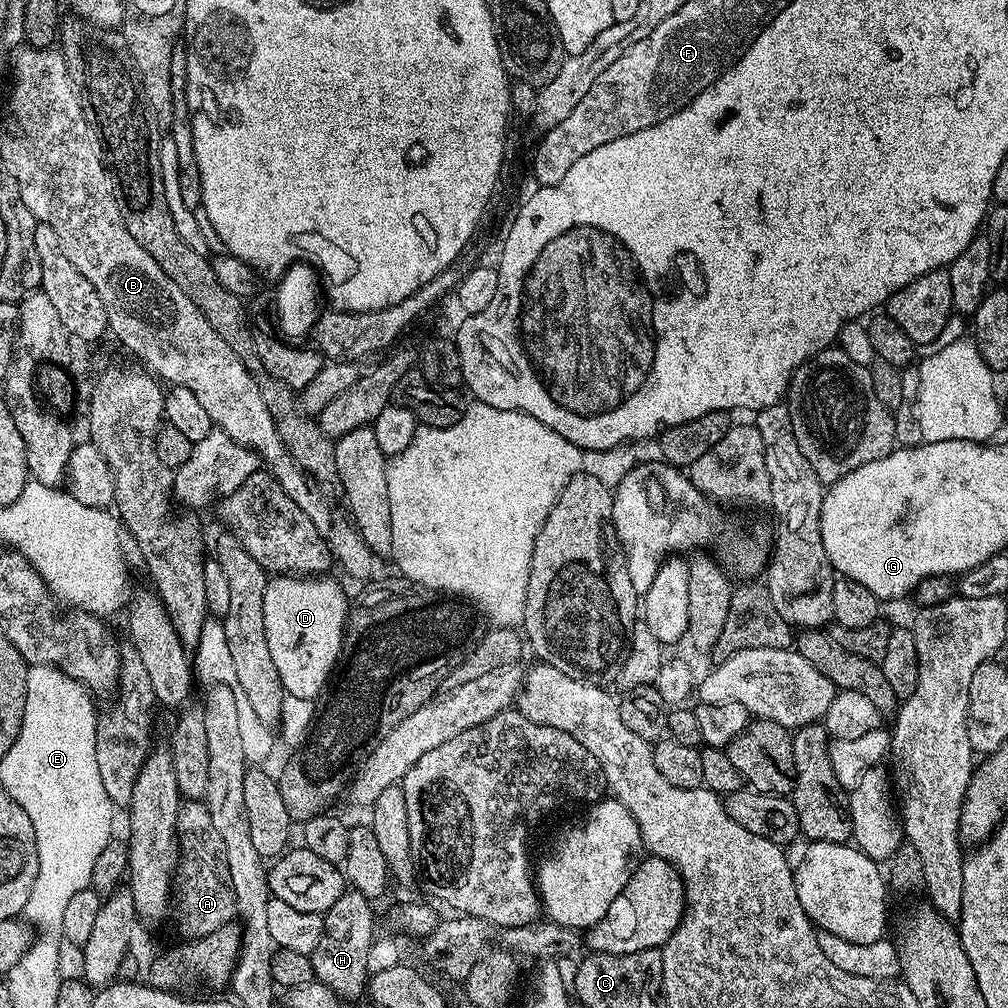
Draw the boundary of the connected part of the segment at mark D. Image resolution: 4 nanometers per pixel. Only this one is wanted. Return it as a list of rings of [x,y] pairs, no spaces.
[[[276,574],[266,586],[262,602],[266,643],[270,645],[278,678],[282,678],[288,696],[315,701],[329,687],[345,651],[350,596],[348,600],[343,586],[332,578],[328,574]]]

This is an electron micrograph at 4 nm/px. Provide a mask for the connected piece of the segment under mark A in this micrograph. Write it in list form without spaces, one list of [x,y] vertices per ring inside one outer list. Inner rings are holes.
[[[188,802],[181,807],[176,823],[176,841],[180,844],[180,863],[178,907],[174,916],[180,919],[182,937],[209,936],[214,934],[214,930],[222,930],[222,926],[233,923],[237,915],[234,890],[226,866],[226,850],[218,830],[214,830],[214,821],[210,819],[207,803]]]

